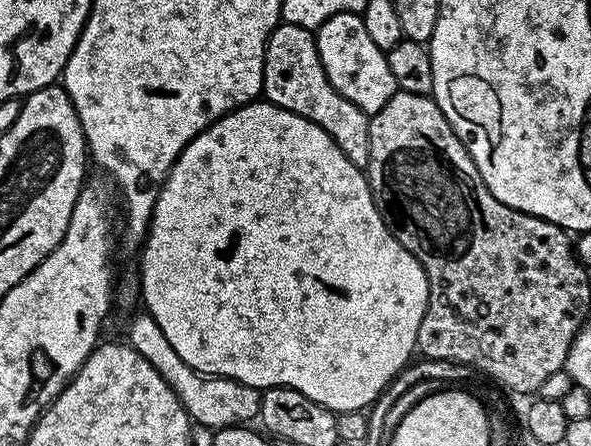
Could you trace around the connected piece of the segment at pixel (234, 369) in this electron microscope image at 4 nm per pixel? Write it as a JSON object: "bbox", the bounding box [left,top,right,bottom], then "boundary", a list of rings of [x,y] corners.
{"bbox":[138,99,429,414],"boundary":[[[256,99],[250,105],[242,105],[241,108],[233,110],[232,113],[227,113],[220,121],[214,121],[202,133],[196,135],[185,147],[185,151],[181,151],[181,155],[171,165],[171,169],[167,173],[163,184],[159,186],[159,198],[155,204],[155,210],[151,212],[151,223],[147,227],[147,235],[142,242],[141,248],[143,248],[143,258],[139,261],[140,282],[138,281],[138,284],[141,286],[141,301],[147,304],[144,305],[146,312],[151,314],[151,318],[157,323],[157,327],[161,327],[165,339],[169,339],[169,344],[173,346],[173,351],[177,351],[177,355],[181,355],[181,359],[185,359],[185,363],[189,363],[189,367],[193,367],[198,373],[207,374],[208,377],[228,377],[260,391],[272,389],[278,385],[289,387],[290,389],[301,391],[301,395],[305,395],[309,399],[321,403],[325,408],[334,411],[336,414],[340,414],[355,410],[366,410],[368,406],[379,398],[379,392],[400,371],[407,368],[412,360],[411,352],[413,354],[416,352],[415,340],[417,339],[417,331],[421,327],[421,319],[425,319],[425,311],[429,303],[427,272],[421,267],[421,263],[413,254],[405,251],[405,247],[401,247],[401,243],[397,243],[397,239],[391,234],[389,227],[381,219],[371,194],[371,186],[367,184],[364,170],[358,165],[349,163],[349,159],[341,151],[341,147],[337,147],[337,143],[333,143],[330,135],[321,127],[317,127],[317,123],[313,123],[293,111],[285,111],[281,107],[272,105],[266,99]]]}

